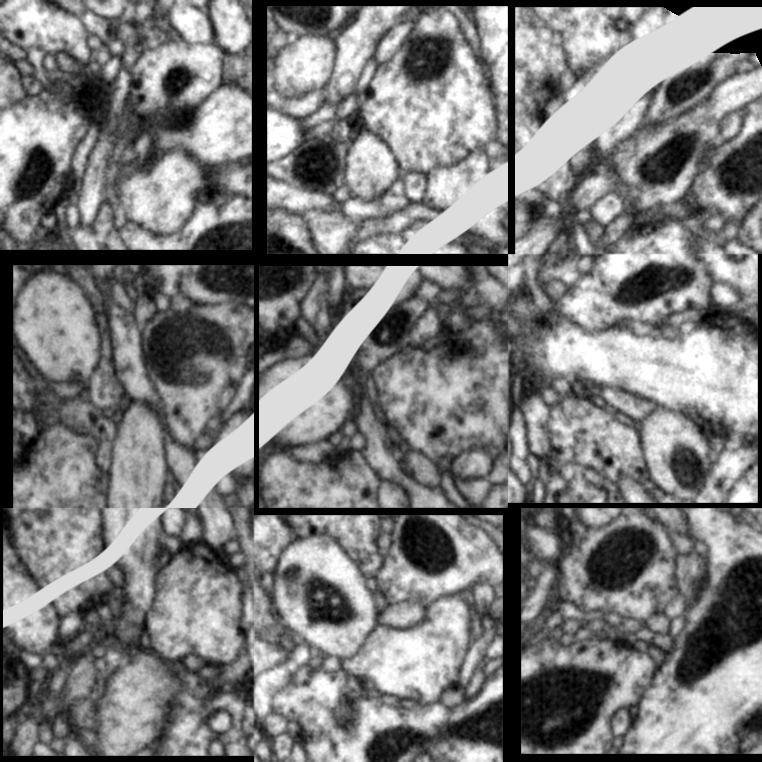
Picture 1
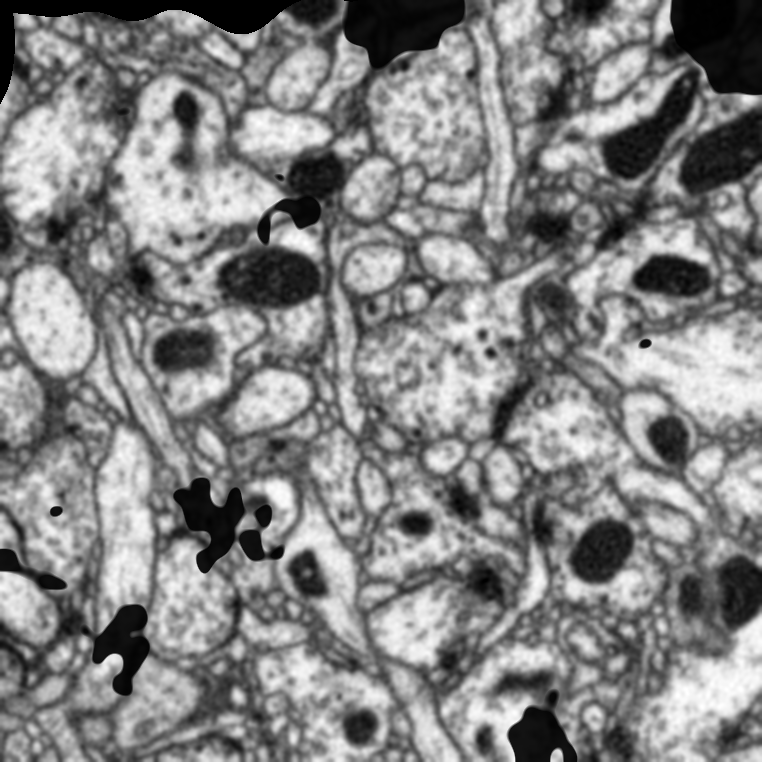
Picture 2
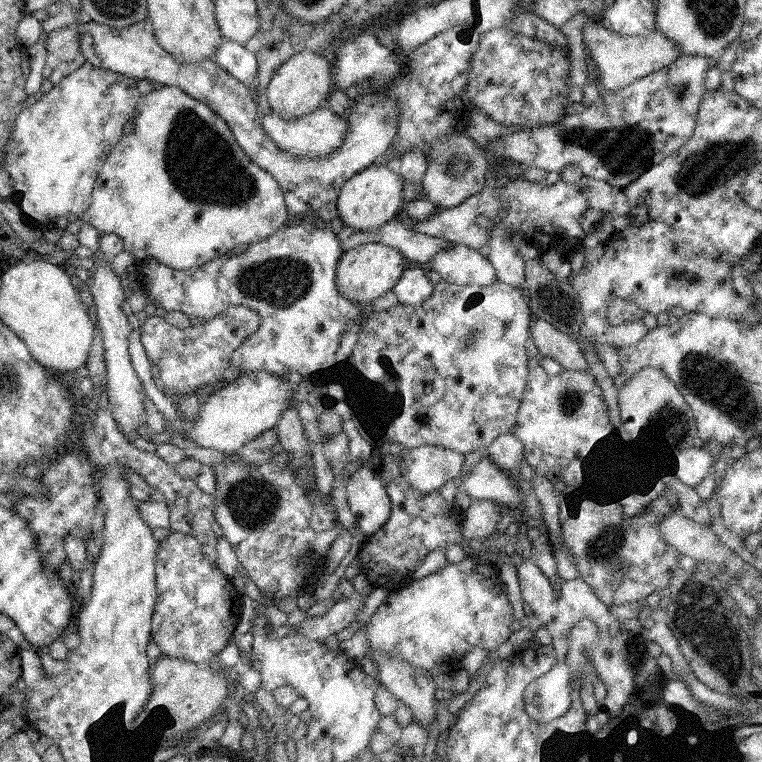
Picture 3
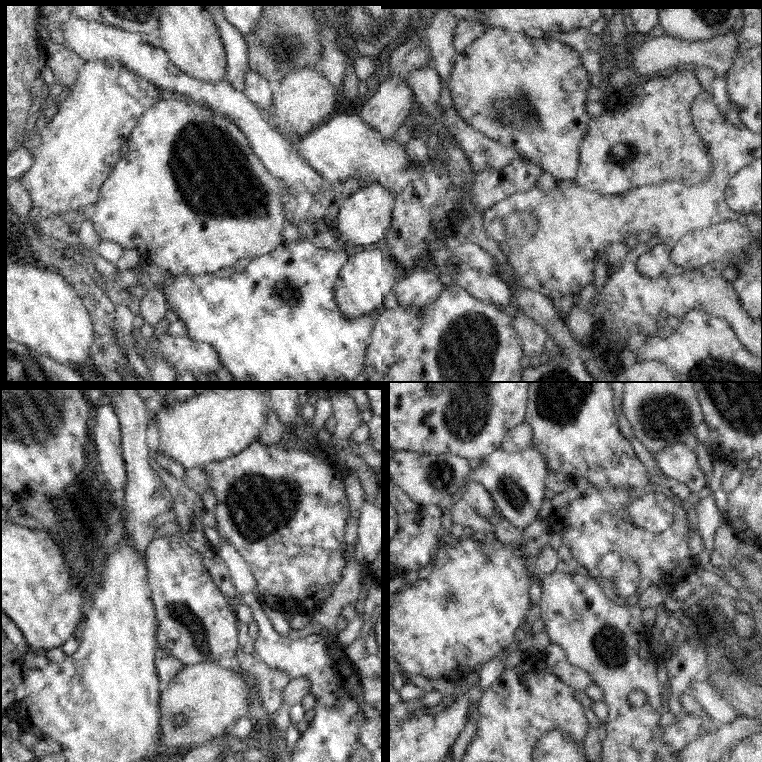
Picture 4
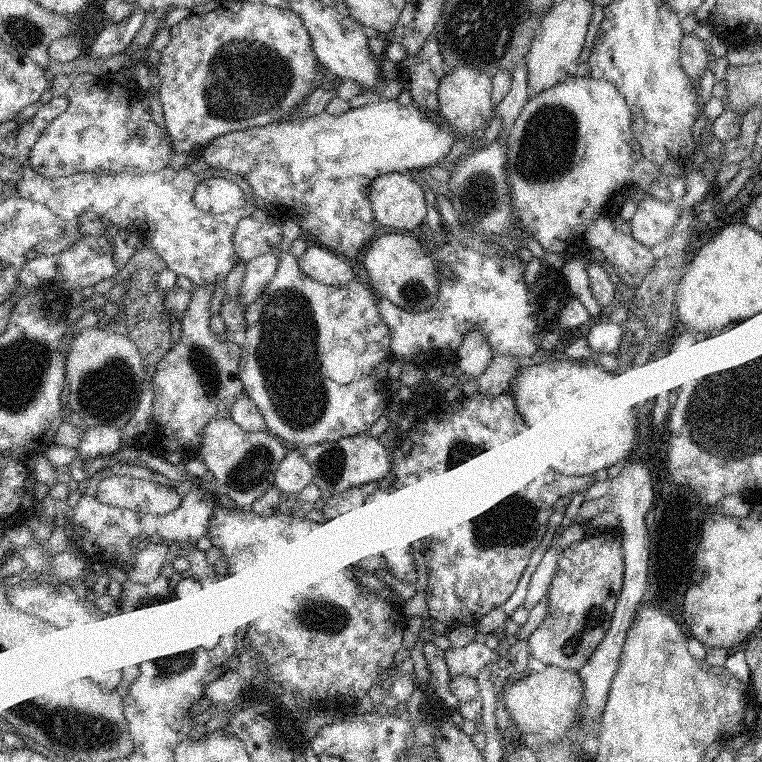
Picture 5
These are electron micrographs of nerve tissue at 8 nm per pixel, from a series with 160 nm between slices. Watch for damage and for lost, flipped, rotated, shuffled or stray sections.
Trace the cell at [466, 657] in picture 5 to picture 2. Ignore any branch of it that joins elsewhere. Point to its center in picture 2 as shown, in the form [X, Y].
[343, 718]

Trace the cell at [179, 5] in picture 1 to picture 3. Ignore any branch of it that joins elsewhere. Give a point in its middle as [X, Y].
[238, 61]

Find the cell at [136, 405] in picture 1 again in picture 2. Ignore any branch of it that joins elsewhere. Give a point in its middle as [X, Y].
[125, 478]

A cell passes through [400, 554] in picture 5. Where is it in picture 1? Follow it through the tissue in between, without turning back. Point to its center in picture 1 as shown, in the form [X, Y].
[391, 501]

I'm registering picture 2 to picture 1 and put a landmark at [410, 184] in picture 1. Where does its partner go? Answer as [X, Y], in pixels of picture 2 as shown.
[408, 191]

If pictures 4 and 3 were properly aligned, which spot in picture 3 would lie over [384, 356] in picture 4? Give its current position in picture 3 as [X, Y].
[385, 348]

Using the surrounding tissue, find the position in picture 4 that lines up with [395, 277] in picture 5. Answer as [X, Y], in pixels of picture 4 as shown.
[366, 296]

